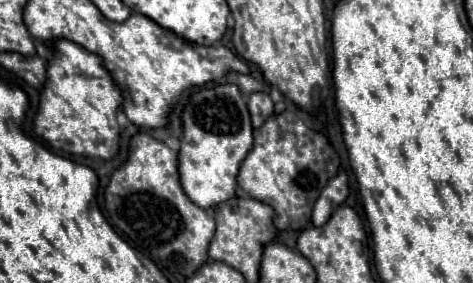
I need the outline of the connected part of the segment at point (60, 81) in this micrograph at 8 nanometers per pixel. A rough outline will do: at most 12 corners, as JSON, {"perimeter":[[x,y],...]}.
{"perimeter":[[54,39],[34,133],[112,159],[122,89],[100,57]]}

